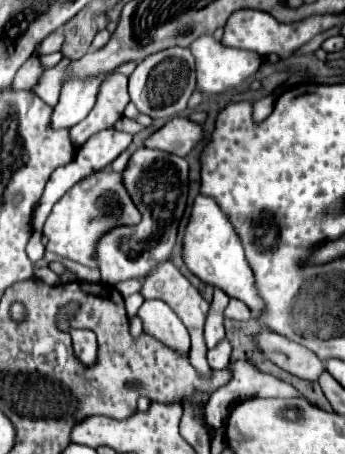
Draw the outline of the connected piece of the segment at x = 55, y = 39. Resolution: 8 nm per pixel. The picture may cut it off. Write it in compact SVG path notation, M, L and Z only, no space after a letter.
M57 30L57 32L49 34L49 36L39 44L37 56L41 56L41 54L51 54L51 52L59 52L59 50L61 50L61 44L63 44L63 34L61 34L61 30Z

